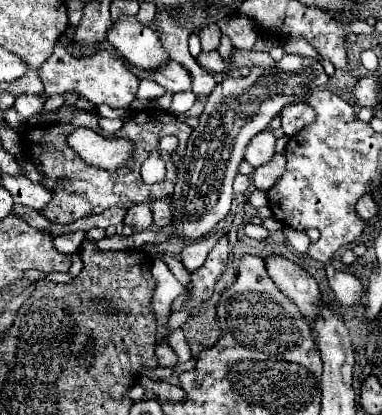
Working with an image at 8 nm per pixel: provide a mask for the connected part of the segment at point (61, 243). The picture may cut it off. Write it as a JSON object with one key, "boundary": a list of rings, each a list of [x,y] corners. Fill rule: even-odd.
{"boundary":[[[71,231],[71,233],[57,235],[53,241],[55,241],[57,251],[61,251],[61,253],[65,253],[65,255],[73,255],[75,251],[79,251],[85,235],[87,235],[85,231]]]}

